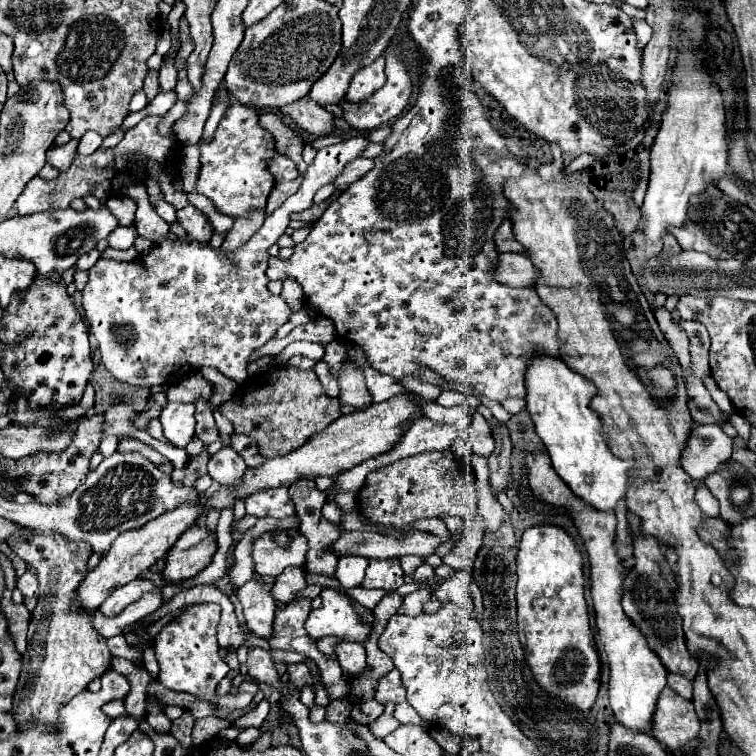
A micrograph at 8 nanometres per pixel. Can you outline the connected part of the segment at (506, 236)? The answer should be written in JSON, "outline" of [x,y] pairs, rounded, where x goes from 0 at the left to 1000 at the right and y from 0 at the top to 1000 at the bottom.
{"outline":[[[665,291],[663,299],[655,304],[652,310],[652,317],[655,317],[655,331],[660,333],[692,333],[692,325],[687,325],[687,320],[679,315],[679,307],[676,307],[676,294],[673,291]]]}

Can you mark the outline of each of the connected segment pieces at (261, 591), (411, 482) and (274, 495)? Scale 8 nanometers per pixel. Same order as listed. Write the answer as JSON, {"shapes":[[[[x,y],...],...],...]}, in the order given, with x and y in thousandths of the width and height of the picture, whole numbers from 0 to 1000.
{"shapes":[[[[335,765],[324,770],[313,786],[329,833],[335,833],[335,839],[340,839],[348,847],[356,847],[361,841],[366,796],[358,788],[358,775],[361,772],[351,772],[343,765]]],[[[597,595],[557,598],[530,606],[485,627],[483,643],[478,646],[478,661],[472,653],[472,672],[491,690],[520,698],[533,698],[554,685],[578,685],[589,680],[623,688],[631,677],[623,616],[607,611]]],[[[361,646],[345,653],[335,653],[335,659],[324,664],[324,672],[327,672],[327,680],[335,680],[340,685],[348,685],[348,683],[385,685],[393,680],[390,667],[380,653],[380,646]]]]}

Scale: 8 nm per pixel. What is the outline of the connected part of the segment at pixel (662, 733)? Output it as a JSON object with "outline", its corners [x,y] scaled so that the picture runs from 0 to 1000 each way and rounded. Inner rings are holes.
{"outline":[[[880,907],[877,915],[872,918],[864,942],[864,955],[861,955],[864,974],[882,989],[896,992],[901,987],[919,984],[925,960],[927,958],[919,944],[917,929],[906,926],[893,913]]]}

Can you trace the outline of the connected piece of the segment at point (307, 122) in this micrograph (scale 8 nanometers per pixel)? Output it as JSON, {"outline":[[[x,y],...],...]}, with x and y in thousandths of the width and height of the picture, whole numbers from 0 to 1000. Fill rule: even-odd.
{"outline":[[[398,130],[382,140],[372,140],[369,151],[382,153],[401,175],[417,177],[417,180],[430,180],[440,175],[443,169],[438,167],[440,151],[435,151],[427,140],[422,140],[411,130]]]}

